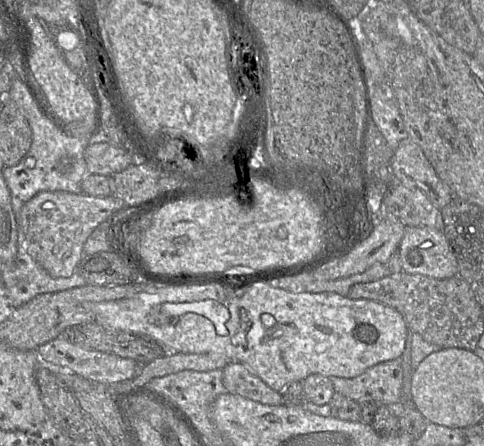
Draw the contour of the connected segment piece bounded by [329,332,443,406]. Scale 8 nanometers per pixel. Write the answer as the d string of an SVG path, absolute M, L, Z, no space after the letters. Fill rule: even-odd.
M418 333L407 337L402 355L394 360L381 362L353 378L329 377L336 393L361 404L377 404L379 406L398 405L404 402L404 396L410 397L411 378L420 362L431 353L441 350L438 345L427 342Z

